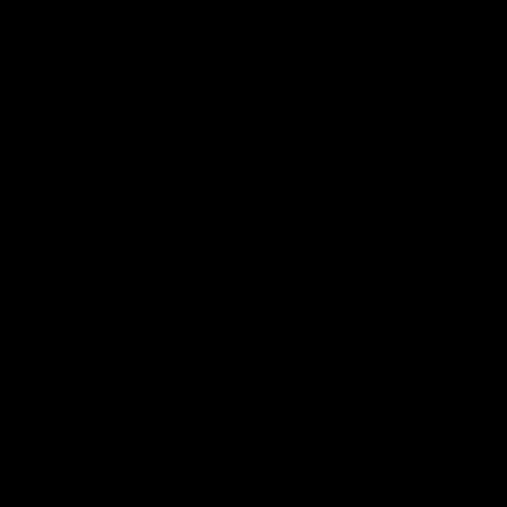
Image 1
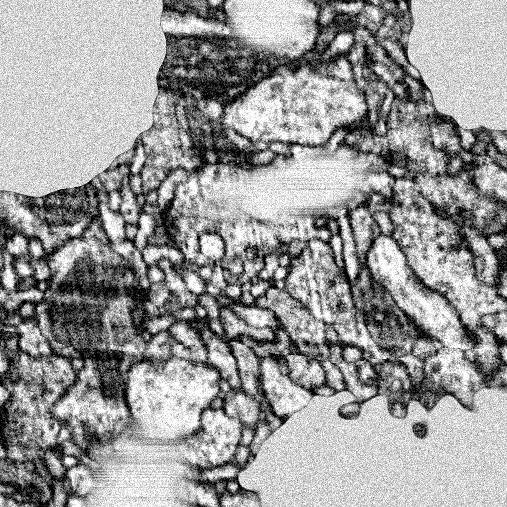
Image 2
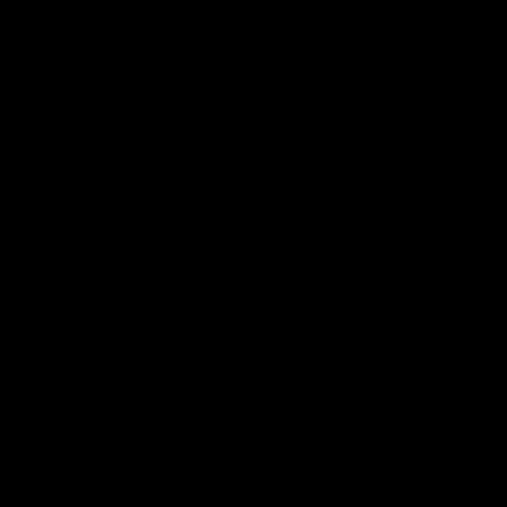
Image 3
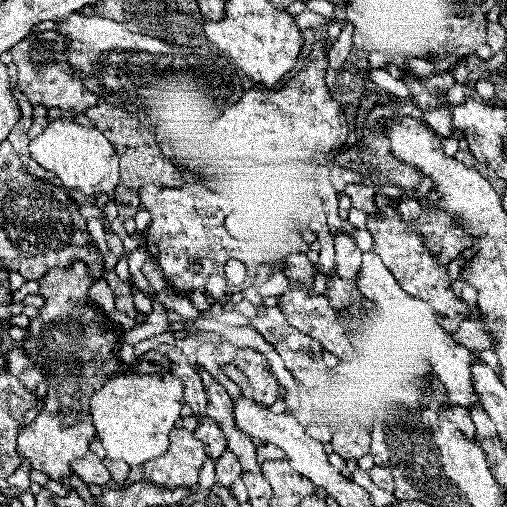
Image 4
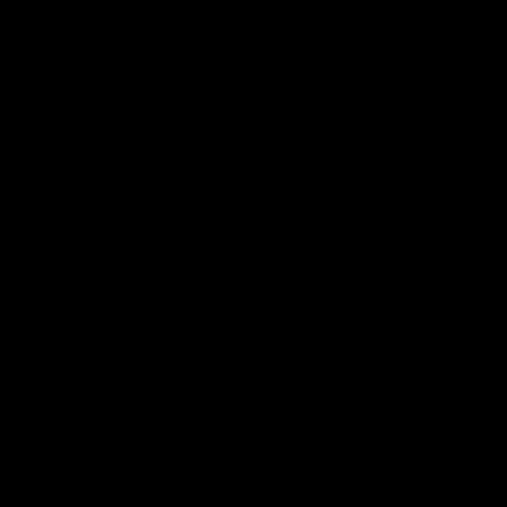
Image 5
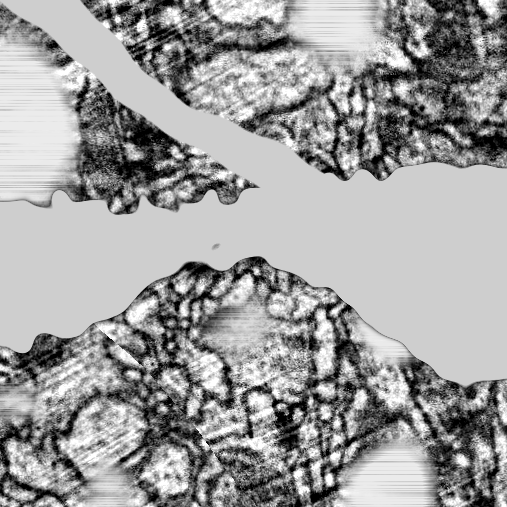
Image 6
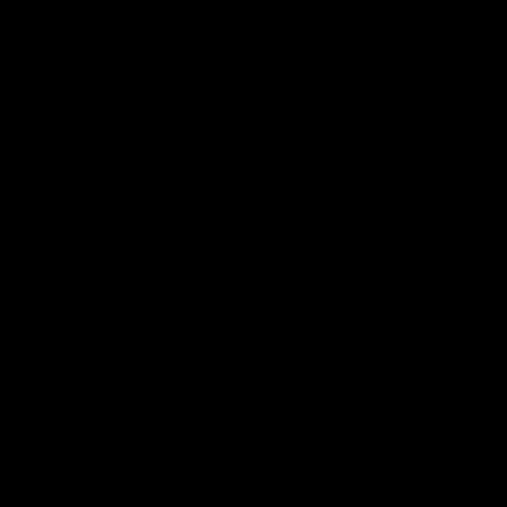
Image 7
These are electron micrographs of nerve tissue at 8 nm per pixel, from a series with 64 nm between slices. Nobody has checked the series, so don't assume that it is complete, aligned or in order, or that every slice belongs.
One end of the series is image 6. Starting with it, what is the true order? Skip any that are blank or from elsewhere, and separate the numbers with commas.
6, 2, 4

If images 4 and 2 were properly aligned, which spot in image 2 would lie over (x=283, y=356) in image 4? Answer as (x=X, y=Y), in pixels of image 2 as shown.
(x=298, y=340)

